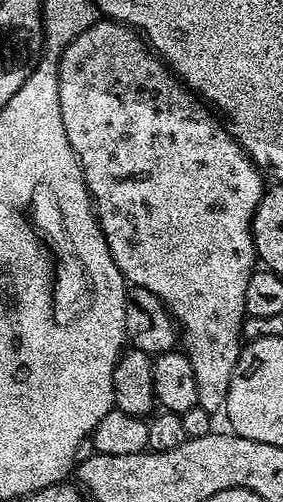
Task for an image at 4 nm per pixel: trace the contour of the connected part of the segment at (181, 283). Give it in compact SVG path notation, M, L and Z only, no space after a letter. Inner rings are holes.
M105 17L99 20L99 23L94 23L91 27L83 26L74 40L62 50L62 55L58 59L58 92L60 113L64 117L64 133L68 133L68 141L74 150L74 156L82 163L86 188L90 191L98 223L101 224L106 237L111 262L116 269L120 269L130 287L143 287L148 289L148 293L156 293L156 297L160 297L160 301L170 310L170 316L174 318L175 324L184 336L184 343L186 339L184 353L192 361L196 373L198 406L207 408L210 399L225 401L228 397L228 385L232 385L232 373L236 369L238 355L244 346L242 323L248 318L246 314L248 281L256 270L252 225L254 214L262 200L264 175L250 160L246 148L240 146L237 139L224 126L223 120L162 62L135 28Z

